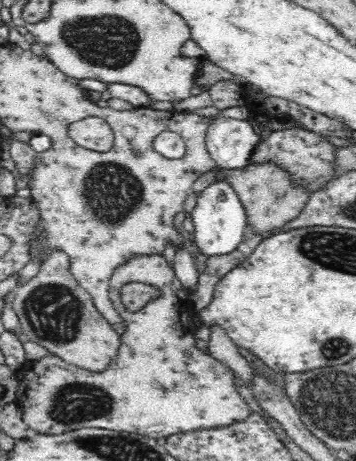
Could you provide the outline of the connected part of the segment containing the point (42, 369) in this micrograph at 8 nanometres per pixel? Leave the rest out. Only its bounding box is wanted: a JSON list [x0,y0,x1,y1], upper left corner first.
[17,255,253,439]

